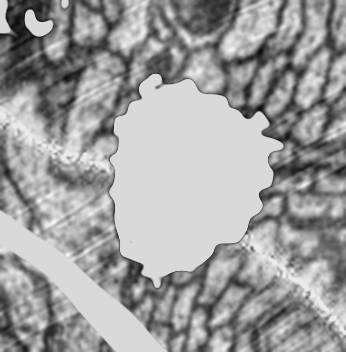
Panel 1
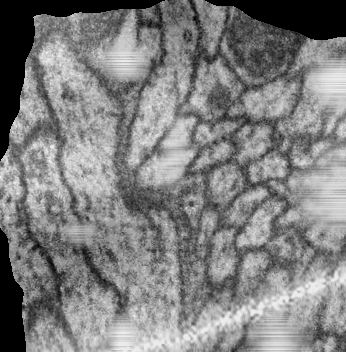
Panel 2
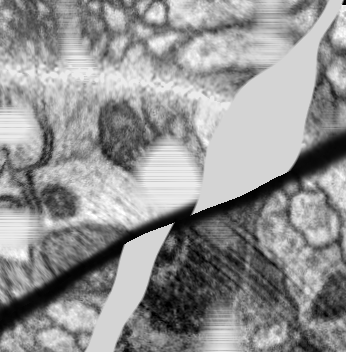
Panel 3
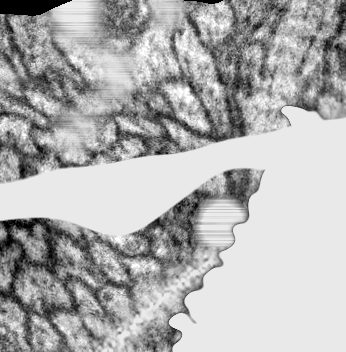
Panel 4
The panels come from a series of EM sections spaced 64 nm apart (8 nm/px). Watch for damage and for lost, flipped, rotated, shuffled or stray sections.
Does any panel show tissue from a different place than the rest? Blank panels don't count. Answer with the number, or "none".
3

